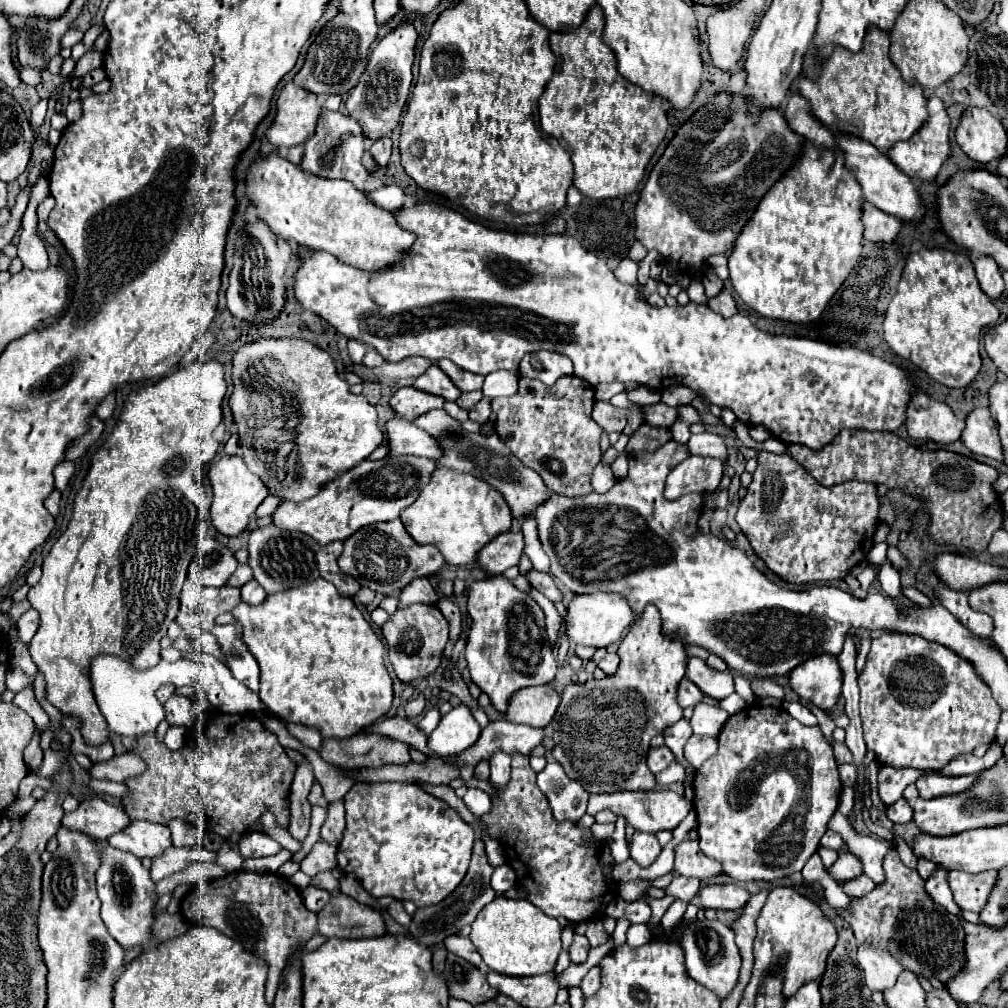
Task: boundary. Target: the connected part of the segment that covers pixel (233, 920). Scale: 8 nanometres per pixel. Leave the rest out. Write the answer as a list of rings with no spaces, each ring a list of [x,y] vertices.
[[[241,870],[241,872],[229,872],[225,878],[209,882],[209,890],[211,892],[203,892],[203,894],[191,890],[181,900],[181,914],[183,914],[183,918],[187,922],[191,922],[191,924],[205,924],[205,926],[217,928],[225,936],[229,936],[233,940],[241,940],[241,944],[245,948],[249,948],[249,952],[259,954],[261,958],[265,958],[269,962],[269,974],[267,974],[267,984],[265,984],[265,998],[267,998],[267,1004],[273,1006],[275,992],[277,992],[281,974],[283,974],[283,970],[285,970],[285,966],[289,962],[289,956],[295,954],[295,952],[299,952],[299,950],[305,952],[303,946],[315,934],[317,916],[305,908],[297,886],[291,884],[287,878],[283,878],[279,874],[245,872],[245,870]]]

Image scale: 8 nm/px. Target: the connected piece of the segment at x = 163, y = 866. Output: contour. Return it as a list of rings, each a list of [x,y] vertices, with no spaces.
[[[171,846],[171,848],[167,848],[167,852],[163,852],[163,856],[153,858],[153,864],[151,864],[151,868],[149,868],[151,880],[157,882],[157,880],[161,880],[161,878],[165,878],[165,876],[171,876],[171,874],[187,868],[187,866],[189,866],[187,852],[189,852],[189,848]]]

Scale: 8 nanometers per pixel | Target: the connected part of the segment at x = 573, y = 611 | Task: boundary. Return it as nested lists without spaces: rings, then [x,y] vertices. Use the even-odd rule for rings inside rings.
[[[595,592],[595,594],[577,594],[569,606],[567,606],[567,636],[575,644],[583,646],[593,646],[593,648],[607,648],[609,644],[621,640],[623,632],[631,626],[633,622],[633,612],[627,600],[623,596],[607,594],[607,592]]]

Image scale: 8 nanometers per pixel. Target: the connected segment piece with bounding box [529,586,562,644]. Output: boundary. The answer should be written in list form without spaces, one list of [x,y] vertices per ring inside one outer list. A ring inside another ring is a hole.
[[[533,586],[531,587],[529,594],[538,603],[545,614],[547,635],[551,644],[554,644],[560,636],[562,617],[554,604]]]

